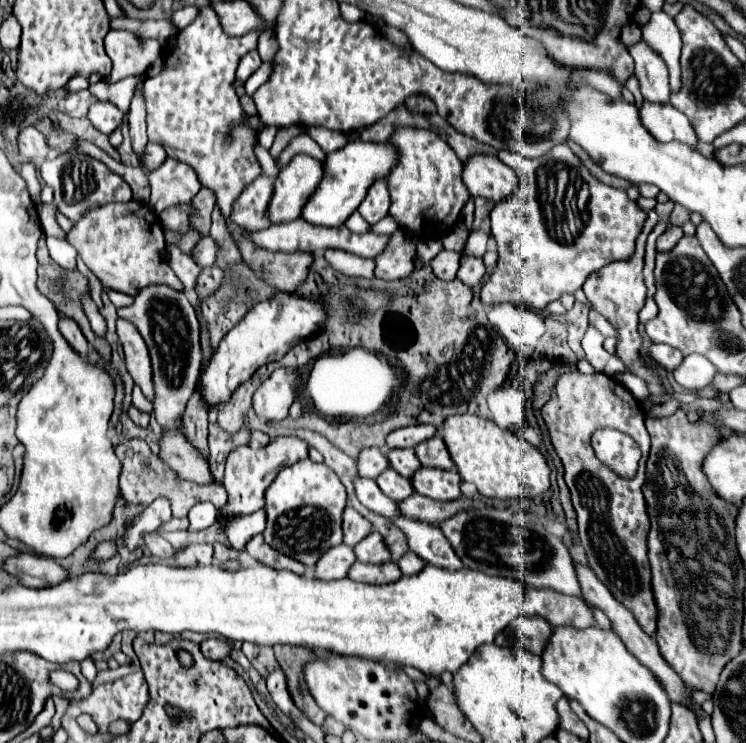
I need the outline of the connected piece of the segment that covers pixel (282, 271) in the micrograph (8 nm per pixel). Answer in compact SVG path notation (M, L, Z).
M226 220L226 224L230 226L230 232L232 232L244 260L248 264L252 264L256 270L260 270L262 276L272 286L290 292L306 278L308 268L312 264L312 254L302 254L302 252L284 254L284 252L270 252L270 250L258 248L244 238L242 228L238 228L236 224L230 224L228 220Z

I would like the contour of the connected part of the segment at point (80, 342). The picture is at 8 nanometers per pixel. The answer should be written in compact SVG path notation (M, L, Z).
M66 318L66 320L60 320L60 322L58 322L58 328L60 328L62 336L68 340L68 344L70 344L84 360L88 360L88 342L86 342L82 330L78 328L78 324L76 324L72 318Z

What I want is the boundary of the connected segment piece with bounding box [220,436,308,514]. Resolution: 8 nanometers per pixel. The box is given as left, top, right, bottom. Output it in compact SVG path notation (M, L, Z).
M276 436L262 448L238 446L228 454L224 488L228 492L228 504L220 510L220 514L250 514L264 504L264 492L274 482L280 468L304 460L308 456L308 444L296 436Z

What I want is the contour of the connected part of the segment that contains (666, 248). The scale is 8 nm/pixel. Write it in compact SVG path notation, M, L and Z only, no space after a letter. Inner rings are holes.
M668 226L668 230L658 238L658 250L660 252L670 252L682 236L684 236L684 232L682 232L680 226Z

